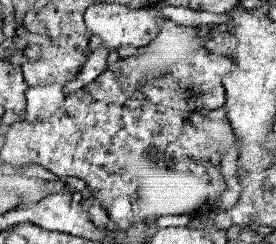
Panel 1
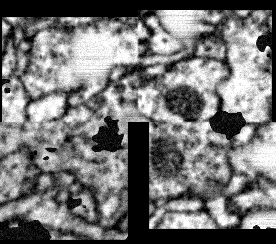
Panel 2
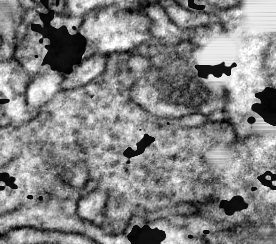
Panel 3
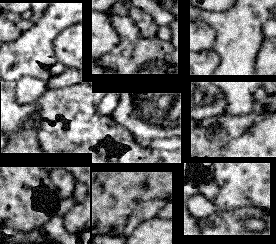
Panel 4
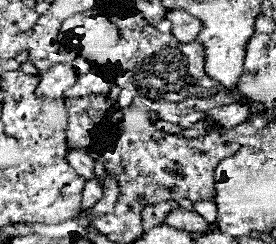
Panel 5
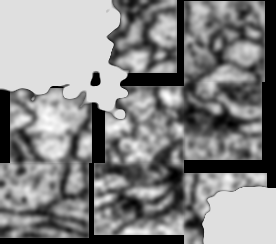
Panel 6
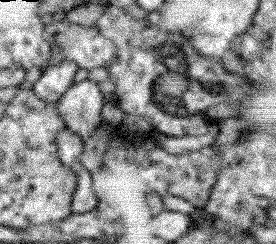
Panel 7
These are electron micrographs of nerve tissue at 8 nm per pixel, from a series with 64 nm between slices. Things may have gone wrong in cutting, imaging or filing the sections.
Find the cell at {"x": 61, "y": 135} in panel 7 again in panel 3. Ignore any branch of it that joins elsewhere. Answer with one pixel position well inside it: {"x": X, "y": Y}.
{"x": 78, "y": 179}

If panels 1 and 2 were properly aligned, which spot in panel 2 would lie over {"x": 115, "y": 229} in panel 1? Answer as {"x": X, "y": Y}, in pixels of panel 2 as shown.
{"x": 105, "y": 225}

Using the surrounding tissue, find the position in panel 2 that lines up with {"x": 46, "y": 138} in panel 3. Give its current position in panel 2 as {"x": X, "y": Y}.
{"x": 36, "y": 134}

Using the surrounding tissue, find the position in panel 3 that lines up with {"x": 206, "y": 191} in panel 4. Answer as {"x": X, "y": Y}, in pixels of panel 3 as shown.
{"x": 202, "y": 210}

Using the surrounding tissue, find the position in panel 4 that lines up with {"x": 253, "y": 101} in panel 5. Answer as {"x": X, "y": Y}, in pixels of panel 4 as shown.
{"x": 258, "y": 109}

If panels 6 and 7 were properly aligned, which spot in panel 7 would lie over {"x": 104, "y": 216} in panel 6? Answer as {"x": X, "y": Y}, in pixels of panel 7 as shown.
{"x": 202, "y": 155}

